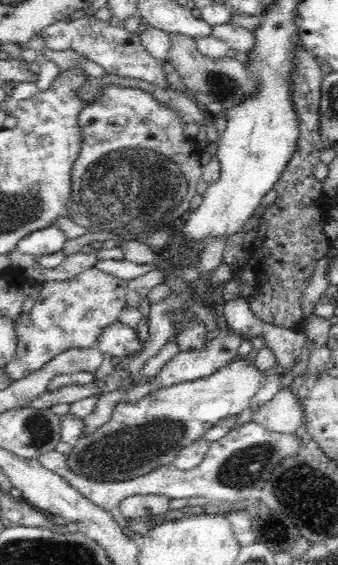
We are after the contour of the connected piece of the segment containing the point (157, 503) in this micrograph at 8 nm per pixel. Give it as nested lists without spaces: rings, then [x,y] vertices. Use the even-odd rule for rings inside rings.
[[[158,494],[130,496],[123,499],[118,510],[127,518],[158,518],[170,512],[171,498]]]

